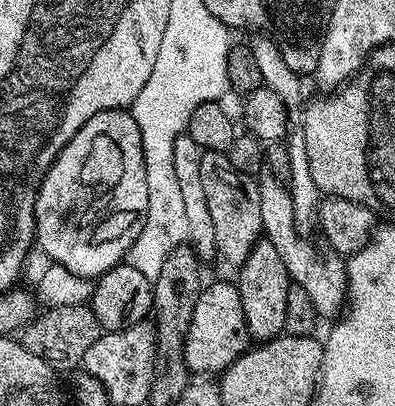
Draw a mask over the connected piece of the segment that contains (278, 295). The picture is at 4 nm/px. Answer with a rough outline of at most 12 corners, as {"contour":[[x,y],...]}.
{"contour":[[262,238],[235,282],[250,340],[285,330],[291,284],[283,257]]}

